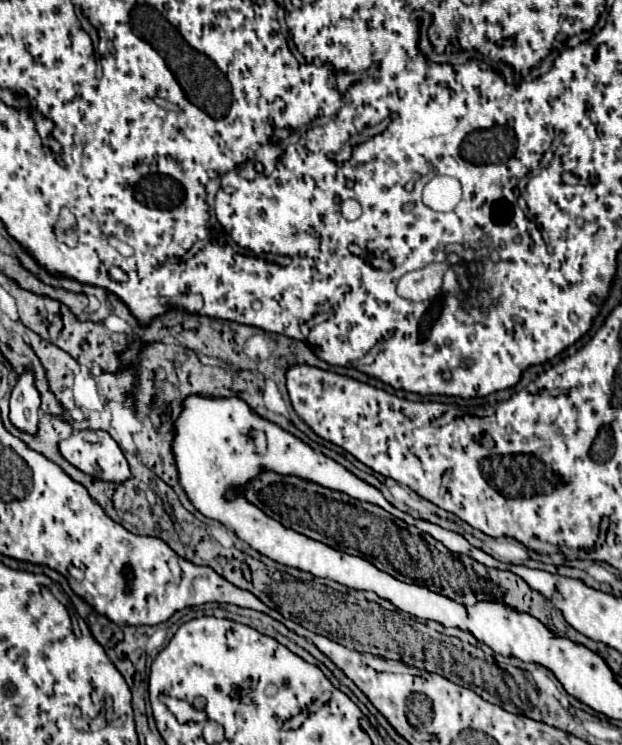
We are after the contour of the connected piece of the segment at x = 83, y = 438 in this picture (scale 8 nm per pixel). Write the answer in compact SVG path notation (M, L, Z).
M87 429L85 432L73 433L67 441L61 441L61 455L79 471L95 479L111 483L127 481L131 477L129 463L111 435L101 430Z

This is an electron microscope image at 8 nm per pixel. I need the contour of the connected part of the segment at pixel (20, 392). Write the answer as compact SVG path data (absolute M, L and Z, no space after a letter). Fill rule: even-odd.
M27 371L21 375L9 399L9 419L23 433L35 433L37 429L37 411L39 411L39 393L33 387L33 375Z

